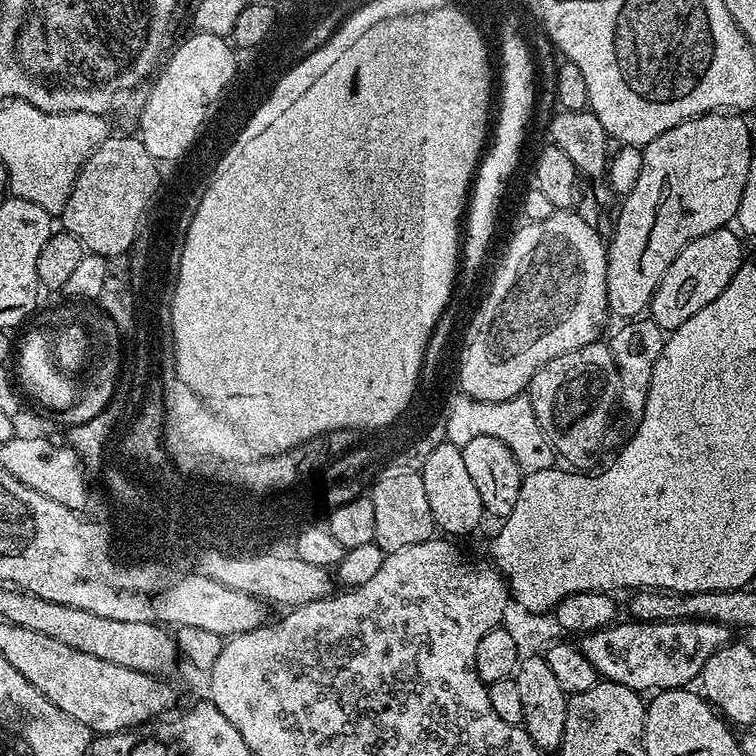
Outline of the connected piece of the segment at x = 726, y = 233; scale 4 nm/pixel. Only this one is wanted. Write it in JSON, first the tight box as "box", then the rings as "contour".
{"box":[650,226,746,330],"contour":[[[725,226],[694,238],[681,250],[678,258],[670,262],[662,282],[658,282],[658,290],[653,294],[650,305],[650,319],[660,329],[671,330],[682,326],[686,318],[698,314],[702,306],[714,302],[714,298],[718,298],[718,294],[726,290],[730,278],[734,278],[746,259],[744,248],[740,245],[741,237],[735,231],[732,233],[732,230]]]}

